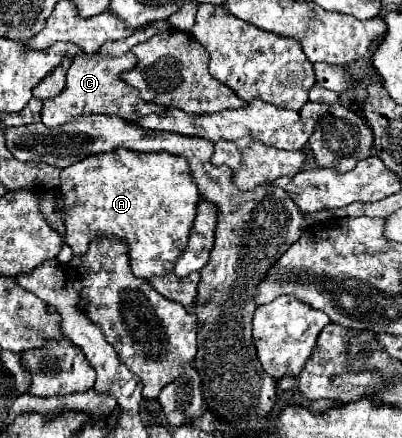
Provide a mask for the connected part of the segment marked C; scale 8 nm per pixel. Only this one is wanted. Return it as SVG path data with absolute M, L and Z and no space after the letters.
M127 52L119 58L75 58L69 72L67 72L67 84L65 84L65 90L53 98L53 100L47 100L43 104L43 110L41 110L41 122L47 126L47 128L59 128L63 126L65 122L71 122L75 118L81 118L81 116L95 116L95 114L105 114L105 116L119 116L123 120L135 120L139 116L143 116L149 113L163 114L163 106L158 106L145 102L139 96L139 92L129 86L127 82L123 82L121 74L123 72L129 72L133 70L133 66L137 66L137 58L133 52Z

